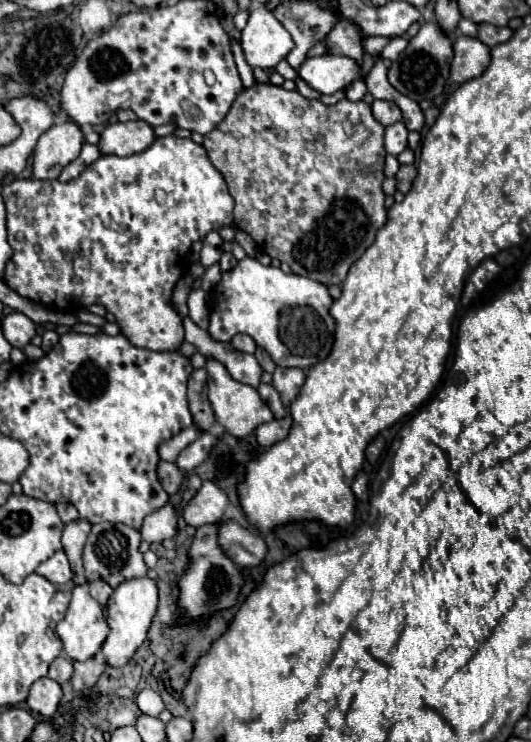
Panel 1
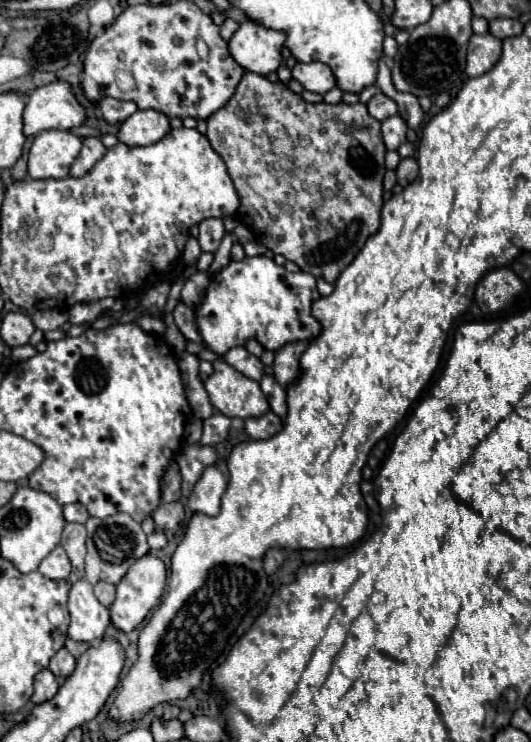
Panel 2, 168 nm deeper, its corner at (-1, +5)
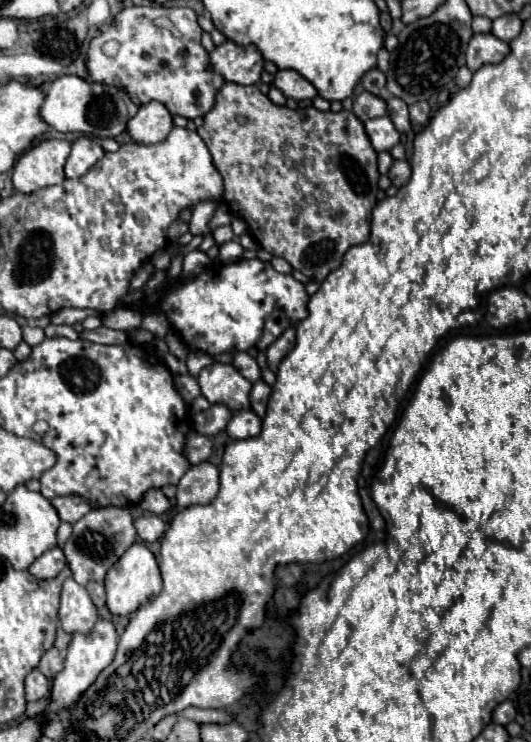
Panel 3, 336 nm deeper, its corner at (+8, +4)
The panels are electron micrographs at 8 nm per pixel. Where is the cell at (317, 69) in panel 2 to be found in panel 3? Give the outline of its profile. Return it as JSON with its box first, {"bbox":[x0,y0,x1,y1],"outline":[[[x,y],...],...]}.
{"bbox":[273,70,317,102],"outline":[[[295,70],[277,72],[273,86],[279,88],[285,98],[293,98],[297,102],[317,96],[317,90],[313,90],[313,86],[309,86],[309,82],[305,82],[305,78],[301,78],[301,74],[297,74]]]}

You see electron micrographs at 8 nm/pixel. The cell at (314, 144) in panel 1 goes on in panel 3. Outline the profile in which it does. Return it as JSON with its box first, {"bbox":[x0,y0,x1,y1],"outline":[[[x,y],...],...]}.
{"bbox":[197,82,379,282],"outline":[[[225,82],[215,96],[215,106],[205,114],[205,124],[201,128],[197,128],[197,134],[205,140],[209,152],[213,156],[213,164],[223,178],[223,200],[227,202],[231,214],[235,214],[247,222],[251,236],[255,238],[255,242],[261,248],[265,248],[273,256],[285,258],[295,270],[303,272],[307,278],[311,278],[315,282],[323,282],[329,272],[339,268],[343,254],[351,246],[357,246],[357,244],[363,244],[369,240],[371,210],[377,202],[377,190],[379,190],[377,188],[377,180],[379,180],[377,152],[373,150],[373,146],[369,142],[363,122],[353,112],[345,112],[345,110],[341,110],[337,114],[335,112],[321,112],[313,106],[309,106],[305,110],[291,110],[287,106],[275,106],[265,94],[261,94],[261,90],[257,86],[237,86],[233,82]]]}

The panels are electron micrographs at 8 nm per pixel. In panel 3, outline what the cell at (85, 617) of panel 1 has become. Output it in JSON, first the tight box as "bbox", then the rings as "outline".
{"bbox":[59,578,99,632],"outline":[[[67,578],[63,582],[61,590],[61,606],[59,606],[59,620],[65,632],[81,632],[91,630],[93,624],[97,622],[99,614],[95,604],[91,602],[89,592],[77,584],[73,578]]]}

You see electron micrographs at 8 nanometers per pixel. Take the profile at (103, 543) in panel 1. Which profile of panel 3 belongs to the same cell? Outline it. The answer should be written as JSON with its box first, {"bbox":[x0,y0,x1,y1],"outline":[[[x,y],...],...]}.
{"bbox":[63,506,137,586],"outline":[[[105,506],[95,508],[89,514],[85,514],[79,522],[73,524],[73,534],[63,546],[65,558],[69,562],[69,568],[73,572],[73,578],[85,586],[89,580],[103,582],[109,566],[121,558],[121,554],[135,542],[137,532],[133,528],[133,516],[129,508],[117,508],[117,506]]]}

